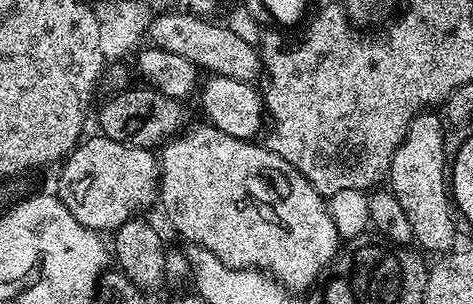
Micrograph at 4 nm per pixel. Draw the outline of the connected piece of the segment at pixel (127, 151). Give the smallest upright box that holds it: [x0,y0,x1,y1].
[55,134,159,234]

